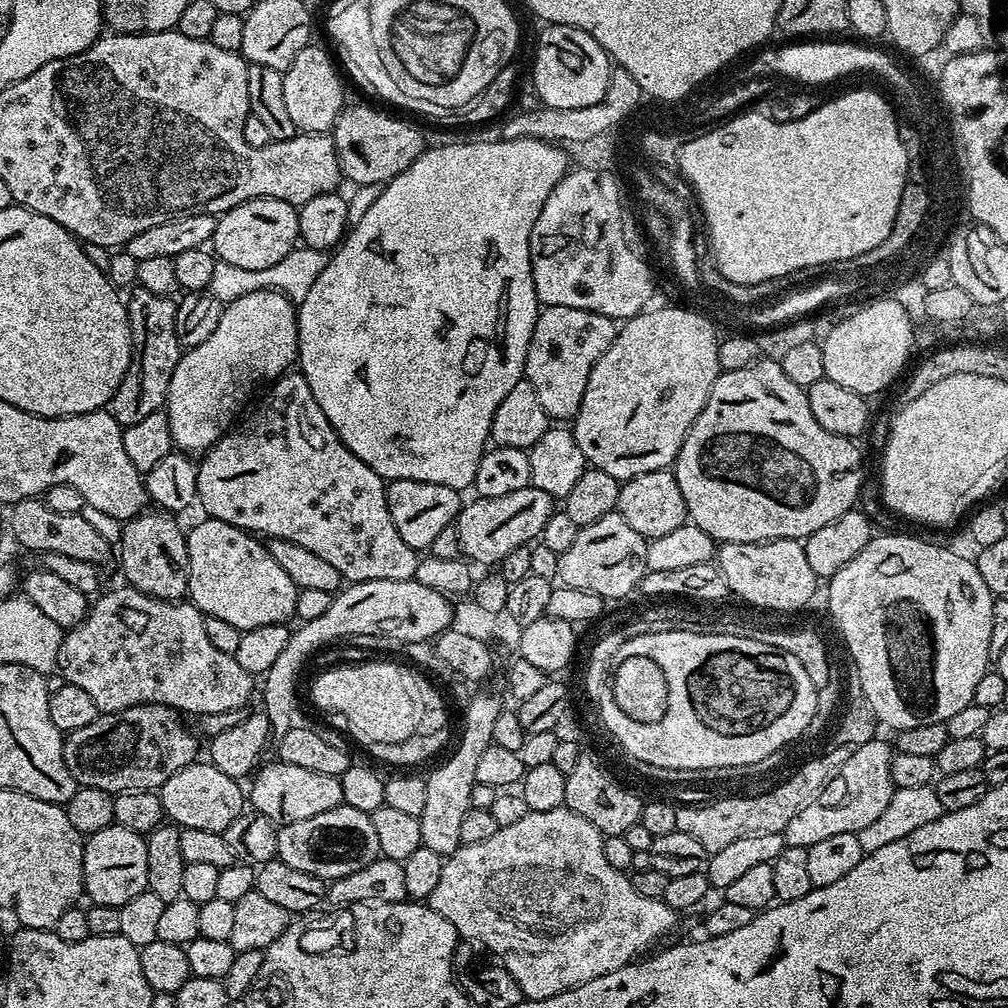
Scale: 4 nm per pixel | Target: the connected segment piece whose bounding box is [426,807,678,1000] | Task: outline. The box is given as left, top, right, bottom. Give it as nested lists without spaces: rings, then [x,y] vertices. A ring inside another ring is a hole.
[[[565,807],[545,812],[528,811],[526,818],[514,822],[514,826],[500,828],[498,834],[484,839],[483,842],[461,844],[457,852],[453,852],[445,859],[442,874],[438,877],[438,887],[434,890],[434,894],[428,896],[426,903],[438,914],[442,914],[442,918],[446,918],[452,923],[456,935],[461,941],[477,940],[478,943],[485,944],[496,955],[493,957],[511,974],[514,982],[518,982],[522,994],[529,1000],[554,998],[558,994],[582,986],[594,978],[602,978],[602,974],[610,974],[622,966],[633,963],[641,955],[639,952],[643,948],[648,947],[655,940],[662,939],[678,920],[678,913],[670,906],[666,906],[663,899],[655,900],[638,894],[634,890],[631,879],[625,873],[614,870],[614,866],[610,866],[610,862],[606,862],[604,837],[601,836],[600,831],[590,822],[586,822],[586,818],[574,814]]]

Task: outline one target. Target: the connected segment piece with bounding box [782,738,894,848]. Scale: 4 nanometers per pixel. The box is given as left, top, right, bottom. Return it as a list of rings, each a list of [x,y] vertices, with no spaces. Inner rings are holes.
[[[873,738],[864,744],[857,744],[849,751],[852,753],[848,757],[843,757],[838,773],[838,781],[844,787],[840,801],[837,804],[813,802],[798,810],[798,814],[794,814],[794,818],[790,818],[784,827],[782,835],[785,845],[809,848],[814,846],[814,842],[823,842],[833,834],[859,834],[863,828],[870,826],[870,822],[874,822],[874,818],[882,814],[882,810],[886,810],[894,791],[890,778],[890,762],[894,752],[889,741],[887,744],[880,739]]]

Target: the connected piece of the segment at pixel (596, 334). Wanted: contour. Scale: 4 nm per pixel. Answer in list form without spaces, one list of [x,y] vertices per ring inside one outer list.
[[[544,306],[536,319],[534,334],[528,343],[524,379],[534,386],[542,410],[553,421],[568,422],[578,414],[586,394],[590,370],[606,354],[618,331],[617,321],[600,312],[578,310],[574,306]]]

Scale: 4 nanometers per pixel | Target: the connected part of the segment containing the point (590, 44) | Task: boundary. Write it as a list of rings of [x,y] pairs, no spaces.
[[[548,24],[545,32],[541,34],[540,41],[536,44],[536,61],[532,64],[532,80],[536,83],[536,92],[540,95],[539,103],[546,108],[557,108],[558,110],[578,110],[582,106],[594,106],[594,102],[602,102],[606,90],[612,81],[613,61],[610,59],[608,52],[596,41],[593,36],[586,34],[586,30],[578,30],[569,24]]]

